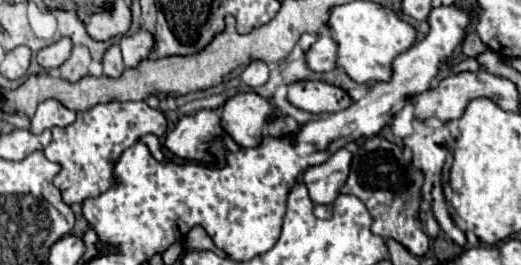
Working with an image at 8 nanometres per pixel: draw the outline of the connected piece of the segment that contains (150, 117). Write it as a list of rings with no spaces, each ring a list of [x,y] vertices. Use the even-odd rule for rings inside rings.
[[[108,102],[108,104],[98,104],[86,112],[76,114],[76,122],[66,126],[66,128],[52,128],[52,142],[44,148],[44,156],[56,164],[62,166],[62,170],[54,178],[54,186],[62,192],[62,200],[72,206],[72,204],[82,204],[86,198],[98,198],[102,192],[110,190],[116,186],[116,176],[114,176],[114,166],[118,164],[120,156],[124,150],[134,146],[142,136],[154,134],[162,138],[168,130],[166,116],[162,116],[160,110],[150,108],[146,102]]]

